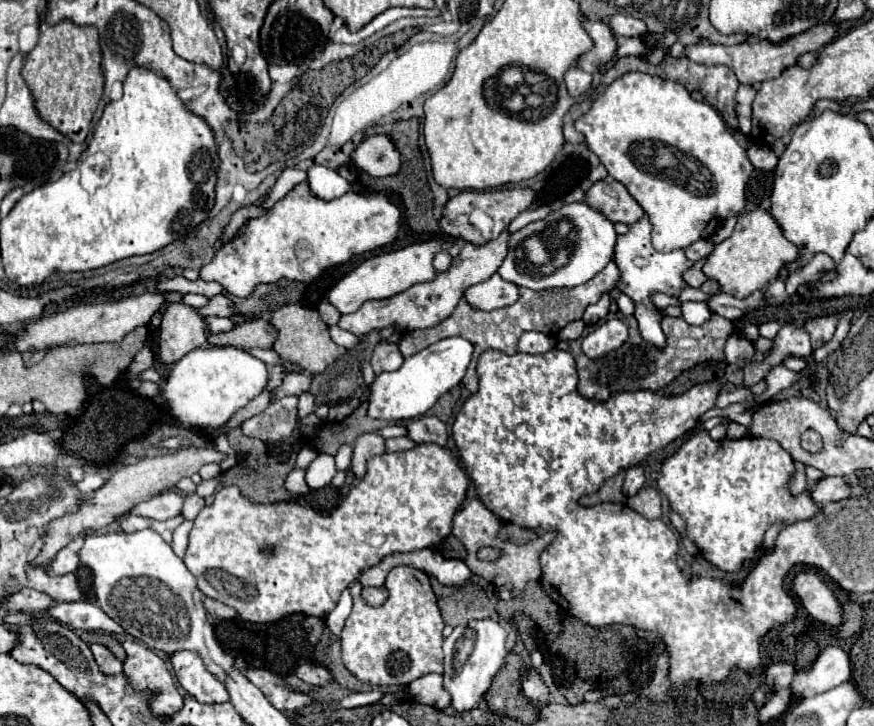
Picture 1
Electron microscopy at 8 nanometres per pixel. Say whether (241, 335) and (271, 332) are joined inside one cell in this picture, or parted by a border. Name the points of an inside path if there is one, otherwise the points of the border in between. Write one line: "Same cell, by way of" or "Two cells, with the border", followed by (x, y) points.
Same cell, by way of (257, 335)

